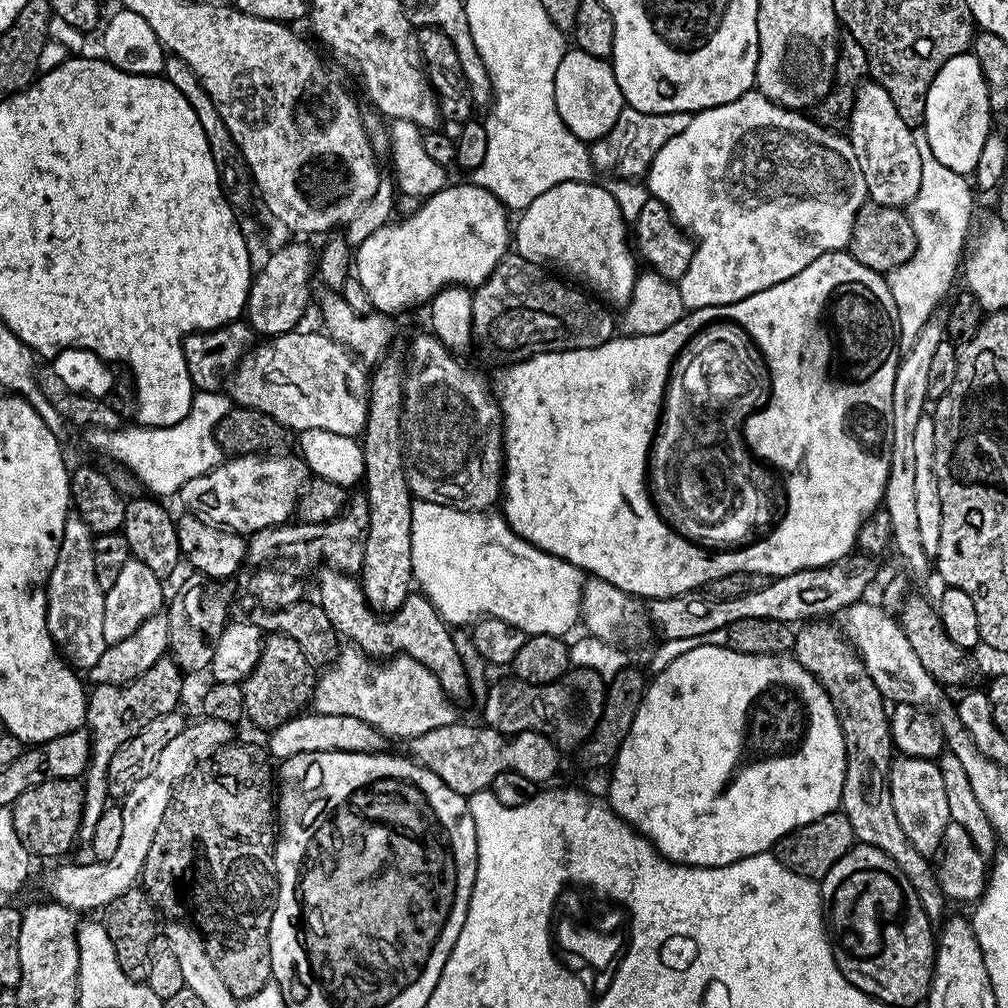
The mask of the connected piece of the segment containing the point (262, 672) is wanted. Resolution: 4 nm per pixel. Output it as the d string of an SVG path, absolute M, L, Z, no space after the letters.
M269 635L264 642L264 653L258 658L258 666L254 666L252 673L242 682L245 717L249 721L252 719L258 727L271 730L307 709L318 679L317 673L312 673L312 667L313 661L294 638Z

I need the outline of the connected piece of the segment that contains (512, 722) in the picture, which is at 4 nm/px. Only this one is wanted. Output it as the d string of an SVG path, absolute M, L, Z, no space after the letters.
M572 668L565 676L549 684L531 684L525 680L507 679L498 681L484 696L483 723L495 732L502 732L505 736L514 736L517 732L541 732L543 736L553 740L557 748L576 750L591 736L602 718L606 681L590 670Z

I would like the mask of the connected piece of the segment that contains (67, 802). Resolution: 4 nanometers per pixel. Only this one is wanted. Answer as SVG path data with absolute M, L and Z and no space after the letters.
M54 779L39 783L31 787L11 805L13 810L14 827L24 848L33 856L40 858L58 858L64 855L72 846L77 843L80 835L80 823L82 822L82 810L84 809L84 786L79 779L66 780Z

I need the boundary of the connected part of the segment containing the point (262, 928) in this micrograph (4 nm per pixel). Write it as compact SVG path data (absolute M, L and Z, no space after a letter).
M239 742L225 744L213 756L209 756L207 760L200 761L192 769L190 775L185 776L176 785L175 790L172 791L170 806L166 806L166 814L162 814L162 823L154 834L154 846L150 846L150 854L146 854L142 877L143 887L148 895L152 897L153 904L156 905L161 913L169 912L172 918L180 918L183 917L180 915L183 914L185 908L192 915L193 921L191 920L191 923L204 938L204 945L210 954L210 962L214 962L218 974L222 974L222 979L225 980L226 986L230 986L230 994L234 994L239 1001L258 994L258 990L262 990L262 986L266 986L272 980L272 967L270 966L270 922L272 921L272 911L276 905L278 804L274 799L274 764L270 759L269 753L261 745L260 748L256 744L239 744Z

